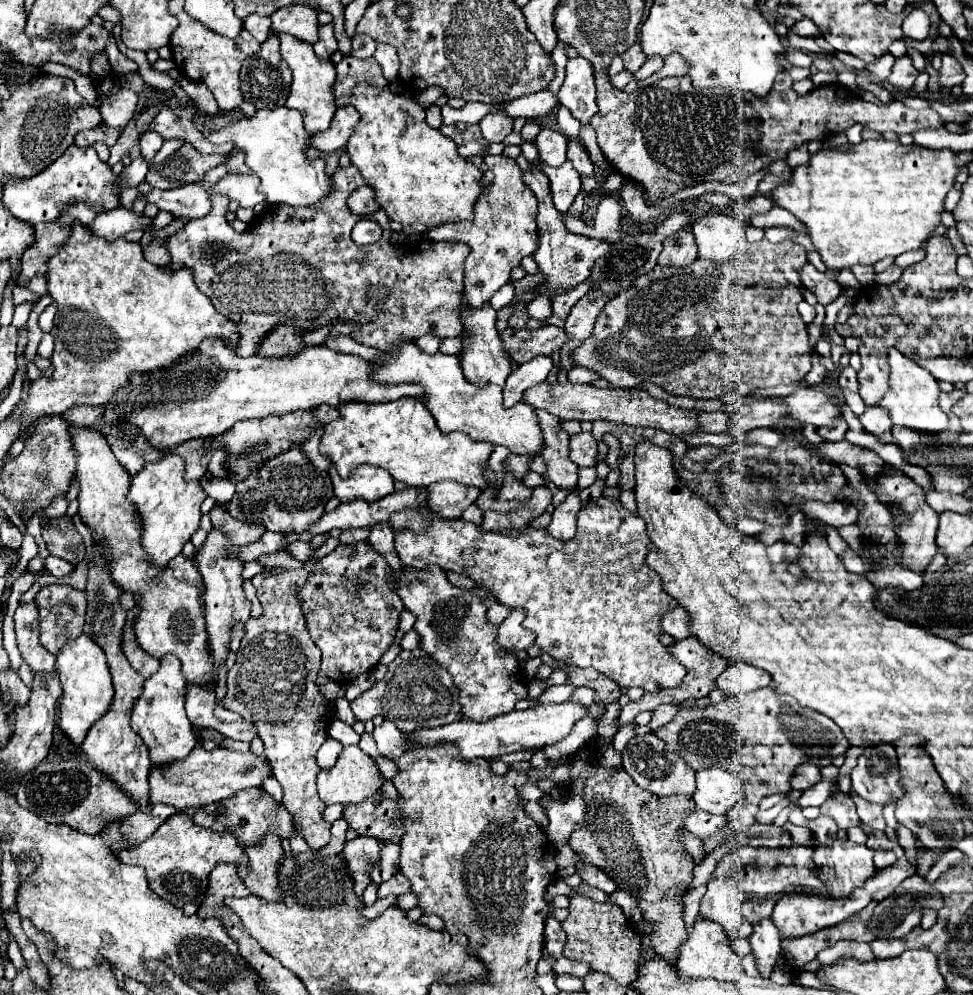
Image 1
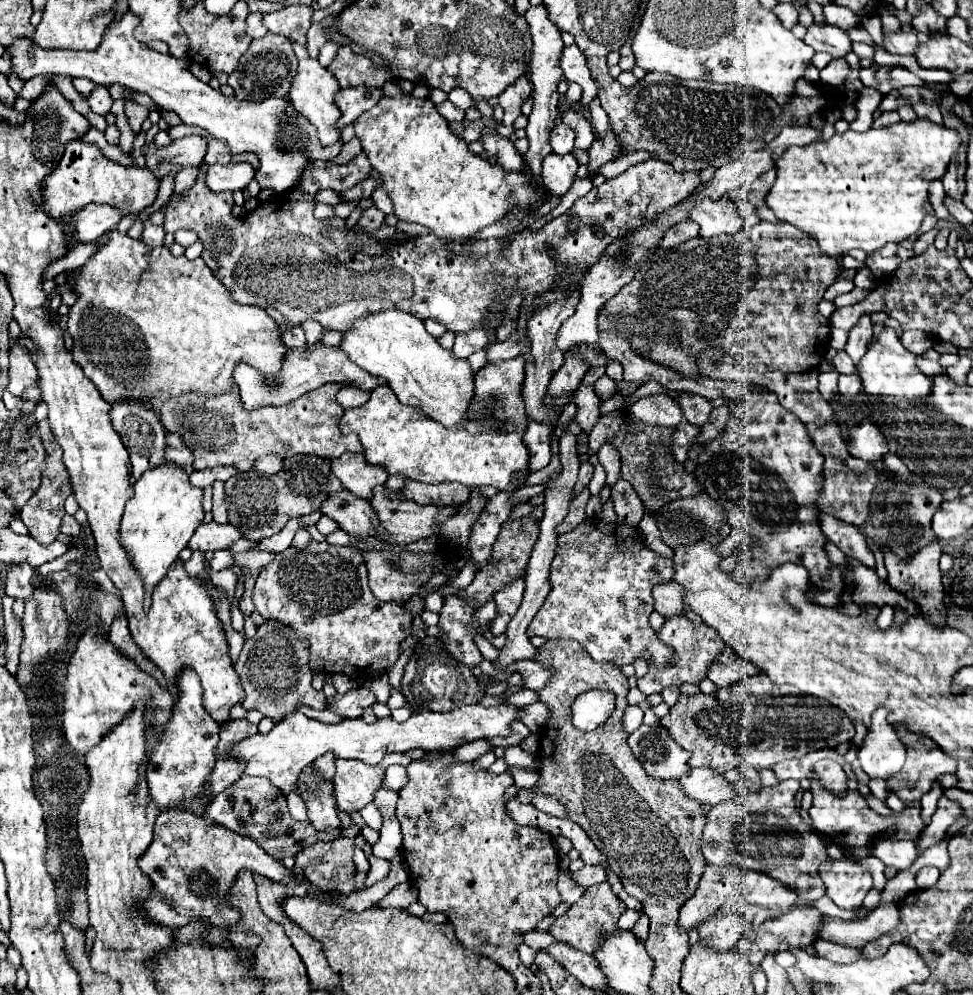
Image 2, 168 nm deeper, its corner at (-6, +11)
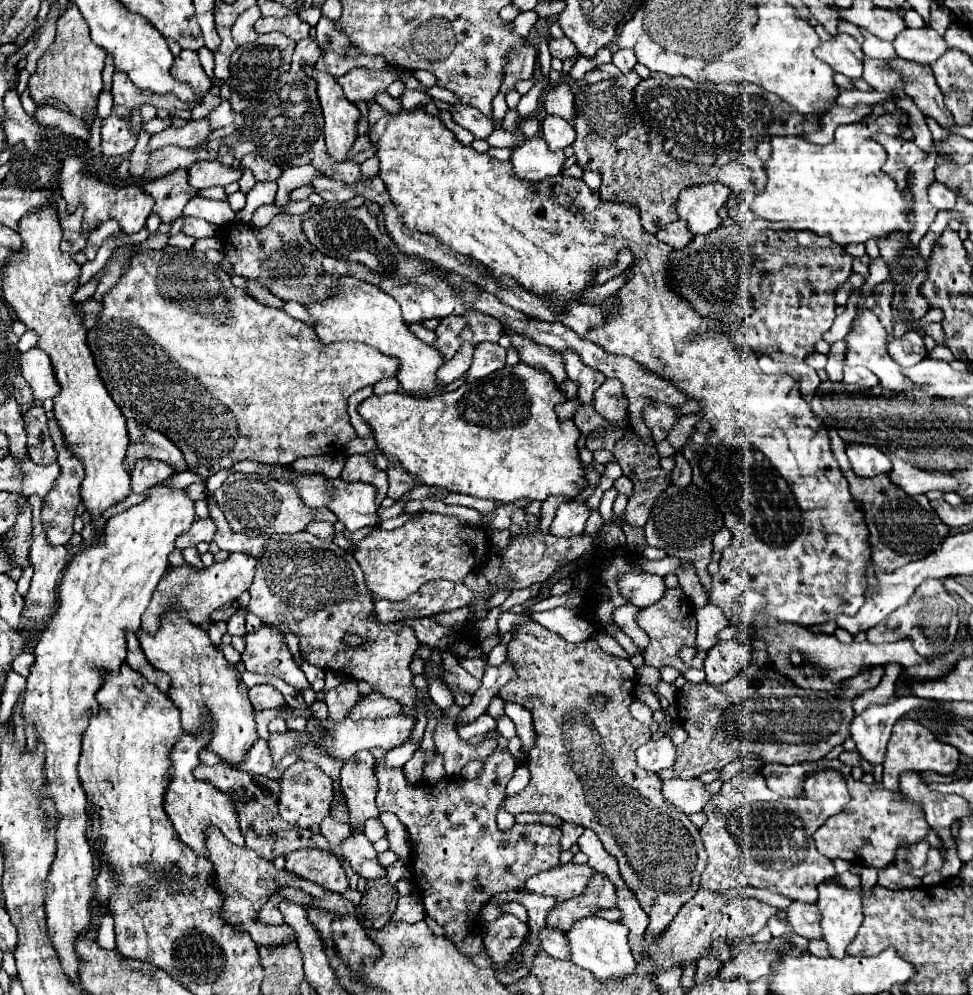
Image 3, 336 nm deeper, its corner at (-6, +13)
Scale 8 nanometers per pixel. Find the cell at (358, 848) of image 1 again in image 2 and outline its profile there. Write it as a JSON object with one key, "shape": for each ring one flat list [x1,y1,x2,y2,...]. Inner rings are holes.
{"shape":[[356,835,354,839,350,837,340,837,332,843,316,843,296,855,296,865,294,871,304,871,306,879,320,891,342,891,342,893,352,893,354,891,354,875,356,875,356,865,354,865,354,847,364,847,368,841,362,835]]}

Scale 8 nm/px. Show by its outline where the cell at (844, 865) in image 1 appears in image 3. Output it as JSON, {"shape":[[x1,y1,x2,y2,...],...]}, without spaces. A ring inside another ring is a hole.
{"shape":[[834,881,832,883,822,883,818,887,818,909,822,915,822,939,828,943,828,951,832,957,846,957,846,947,850,945,850,941,856,937,860,925,862,925,862,897,858,897,858,893,850,893,844,891,842,887,838,887]]}

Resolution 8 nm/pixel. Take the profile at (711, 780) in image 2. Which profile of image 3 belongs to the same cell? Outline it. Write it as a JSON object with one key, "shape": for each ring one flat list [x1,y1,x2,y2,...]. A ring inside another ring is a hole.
{"shape":[[668,779,662,785,662,795,668,803,686,815,702,811,710,801,710,793,698,779]]}

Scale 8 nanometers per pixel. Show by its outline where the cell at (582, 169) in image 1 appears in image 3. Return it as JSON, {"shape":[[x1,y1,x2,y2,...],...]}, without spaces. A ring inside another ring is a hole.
{"shape":[[562,81,562,83,558,83,546,91,544,109,546,109,546,113,560,115,566,121,574,119,574,95,572,95,568,83]]}

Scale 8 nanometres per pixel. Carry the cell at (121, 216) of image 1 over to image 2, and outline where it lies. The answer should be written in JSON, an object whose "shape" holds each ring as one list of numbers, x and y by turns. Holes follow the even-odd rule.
{"shape":[[88,205,82,211,66,217,66,221,74,223,74,229,76,229,76,235,78,235,80,241,84,241,84,243,90,241,92,243,98,237,102,237,106,231,110,231,112,227,116,227,122,217,124,217,124,213,118,207],[110,211,112,211,112,215,110,215]]}

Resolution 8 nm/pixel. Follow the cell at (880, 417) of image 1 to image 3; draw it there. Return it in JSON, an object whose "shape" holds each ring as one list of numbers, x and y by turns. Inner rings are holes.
{"shape":[[846,445,850,467,858,477,874,477,890,473,890,459,876,445]]}

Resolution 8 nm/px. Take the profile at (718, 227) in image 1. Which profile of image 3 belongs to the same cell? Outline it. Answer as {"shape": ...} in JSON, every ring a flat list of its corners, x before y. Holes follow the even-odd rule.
{"shape":[[718,183,692,185,680,191,674,209,688,223,692,235,706,235,720,227,718,209,728,201,730,189]]}

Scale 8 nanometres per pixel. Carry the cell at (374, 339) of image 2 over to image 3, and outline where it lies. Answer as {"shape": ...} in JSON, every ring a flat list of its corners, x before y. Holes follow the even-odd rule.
{"shape":[[340,277,334,293,326,299,326,303,310,303,308,313,314,319,312,329,324,345,338,341,362,341,366,345,372,345,380,353,396,357,400,361,400,371,396,379,406,393,420,397,438,395,440,383,436,379,436,371,444,363,442,355,410,333,408,325,402,321,400,305,378,287,358,281,354,277]]}

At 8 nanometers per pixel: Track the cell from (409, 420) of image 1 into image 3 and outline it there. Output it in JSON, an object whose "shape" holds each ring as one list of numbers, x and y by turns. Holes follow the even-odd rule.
{"shape":[[516,363,494,371,482,381,462,385,456,391,438,397,422,399,410,397,408,393,372,395,358,407,358,413,372,427,382,453,388,459,398,457,402,467,416,475,418,483,492,499,496,505,508,505,518,499,546,501,550,495,578,497,588,489,586,469,576,447,582,433,572,419,560,423,554,411,554,407,564,401,566,397,556,389,550,373,526,363]]}

